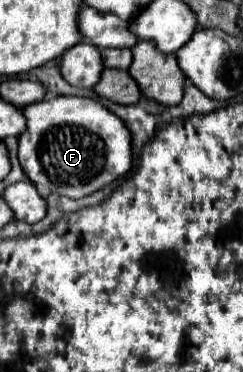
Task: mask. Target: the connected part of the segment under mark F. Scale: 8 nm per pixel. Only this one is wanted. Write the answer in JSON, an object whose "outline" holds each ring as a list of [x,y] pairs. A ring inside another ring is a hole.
{"outline":[[[50,97],[40,103],[26,105],[22,113],[26,119],[26,129],[18,135],[18,159],[24,175],[36,187],[48,187],[56,195],[82,199],[128,173],[132,165],[128,129],[124,129],[124,123],[98,101],[86,97]]]}

